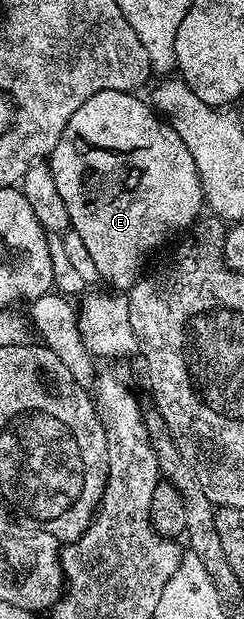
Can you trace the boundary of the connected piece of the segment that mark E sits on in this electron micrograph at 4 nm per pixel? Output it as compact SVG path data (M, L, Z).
M106 89L97 91L97 95L85 99L85 103L81 103L81 107L77 107L77 111L73 111L73 119L69 119L69 123L61 135L61 143L57 143L57 147L51 152L49 158L53 183L57 183L57 191L61 191L61 199L69 211L71 228L78 231L81 239L85 239L85 247L89 247L89 255L93 258L93 263L97 263L100 278L104 282L111 281L110 288L115 291L130 290L144 272L143 264L146 263L147 256L158 245L165 244L178 229L190 230L200 216L199 208L202 210L205 205L197 163L193 163L193 155L189 155L189 147L185 147L185 143L181 143L181 135L177 135L174 127L166 120L161 119L160 114L144 98L143 102L141 98L135 96L139 95L131 91L109 91Z

